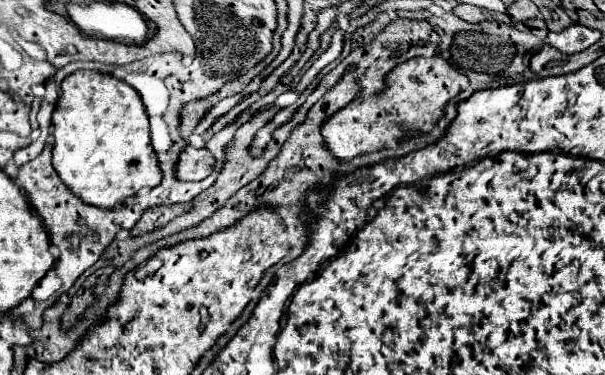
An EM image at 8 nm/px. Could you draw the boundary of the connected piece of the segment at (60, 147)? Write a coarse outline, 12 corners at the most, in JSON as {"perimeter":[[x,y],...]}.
{"perimeter":[[97,71],[61,83],[53,165],[111,209],[161,181],[141,97]]}

